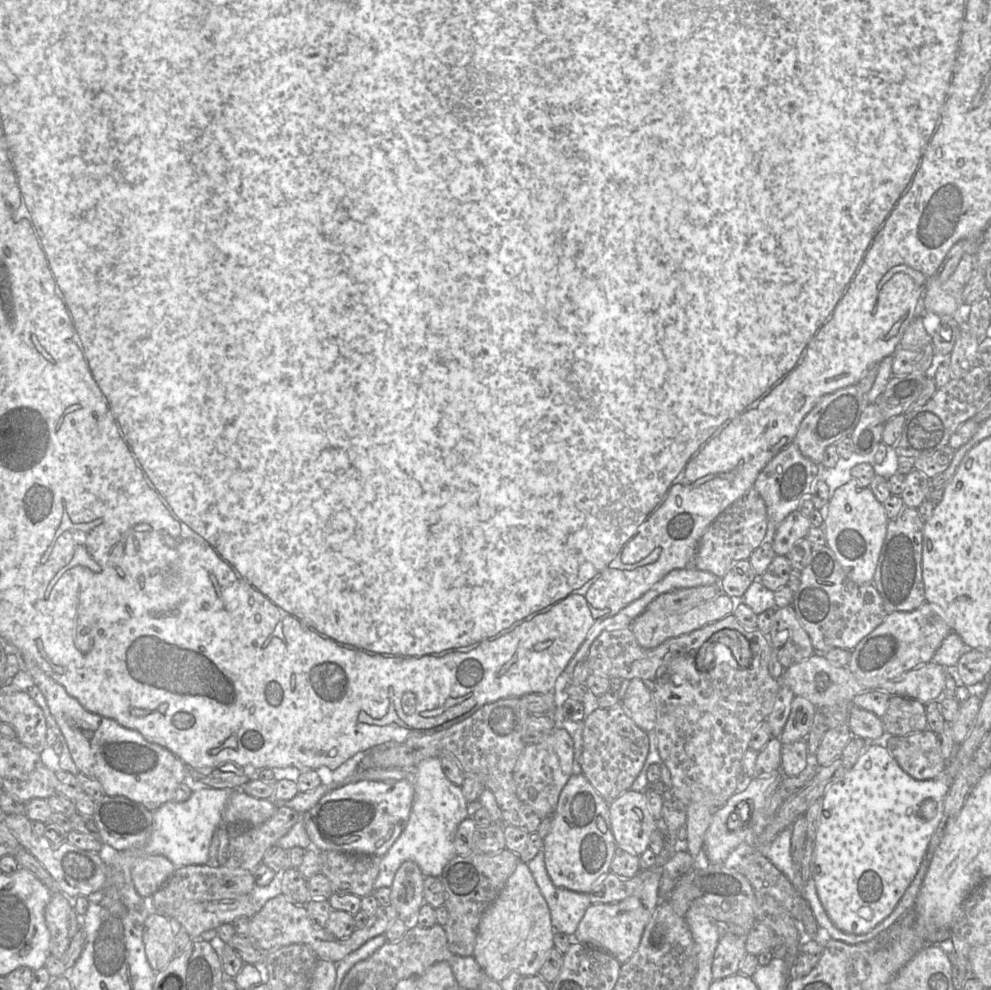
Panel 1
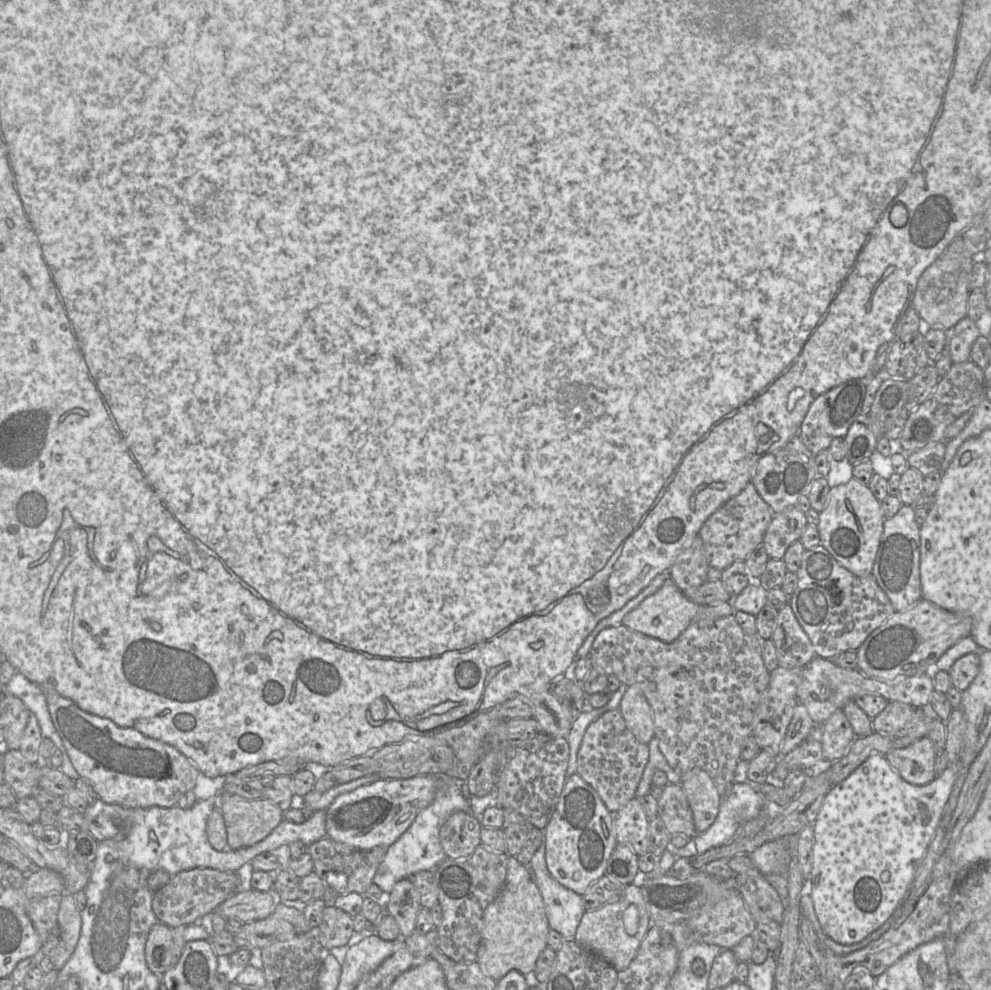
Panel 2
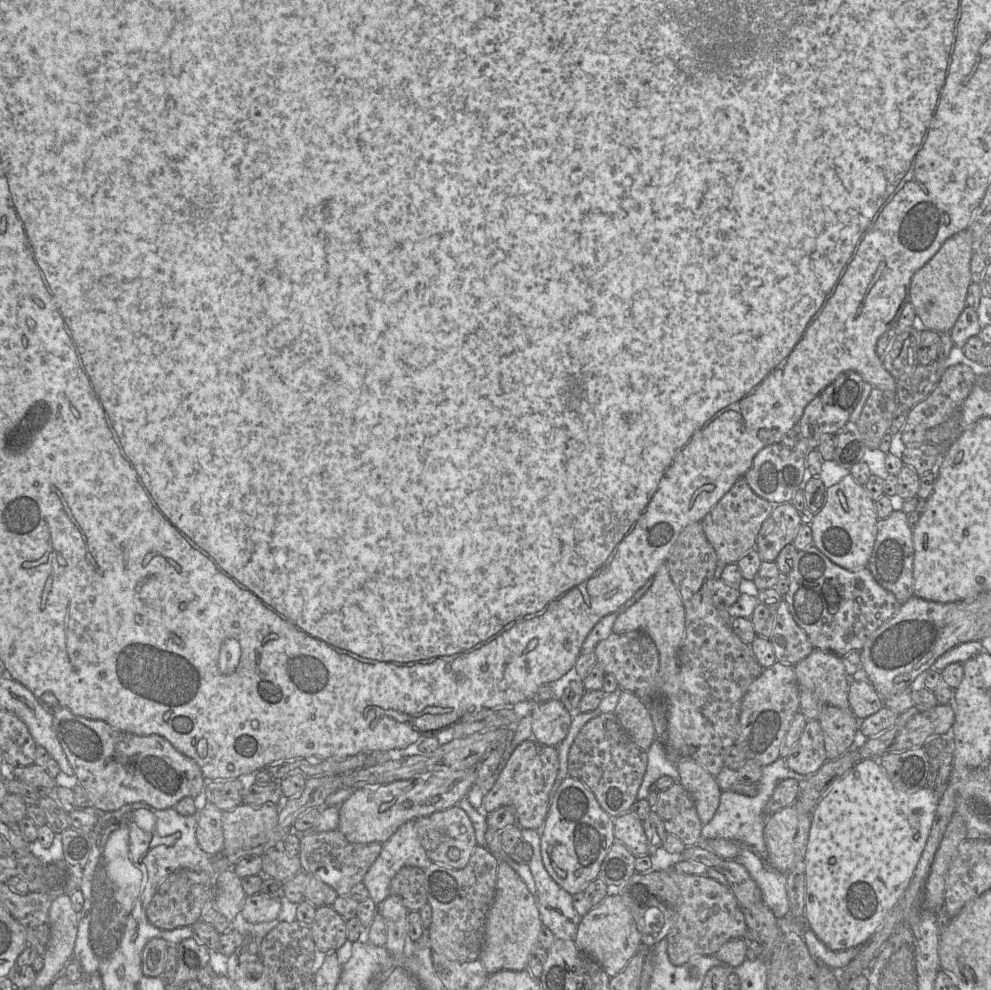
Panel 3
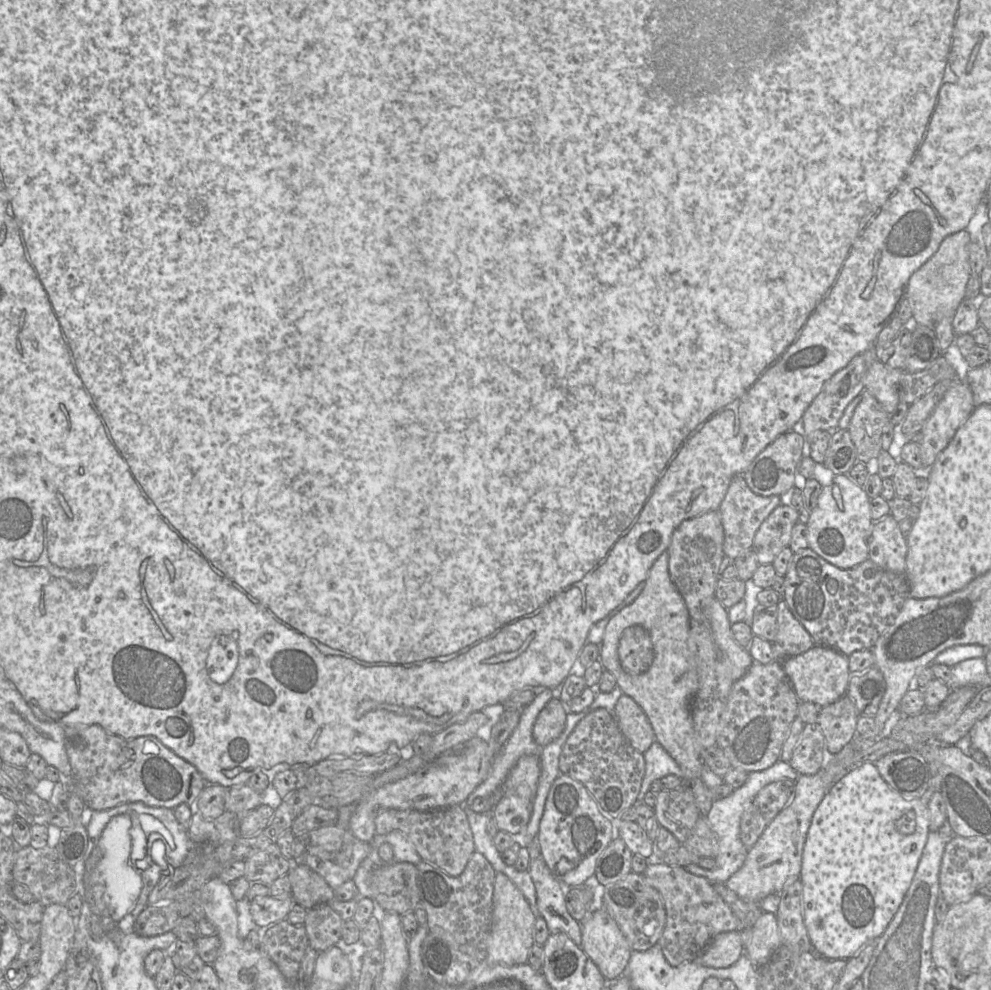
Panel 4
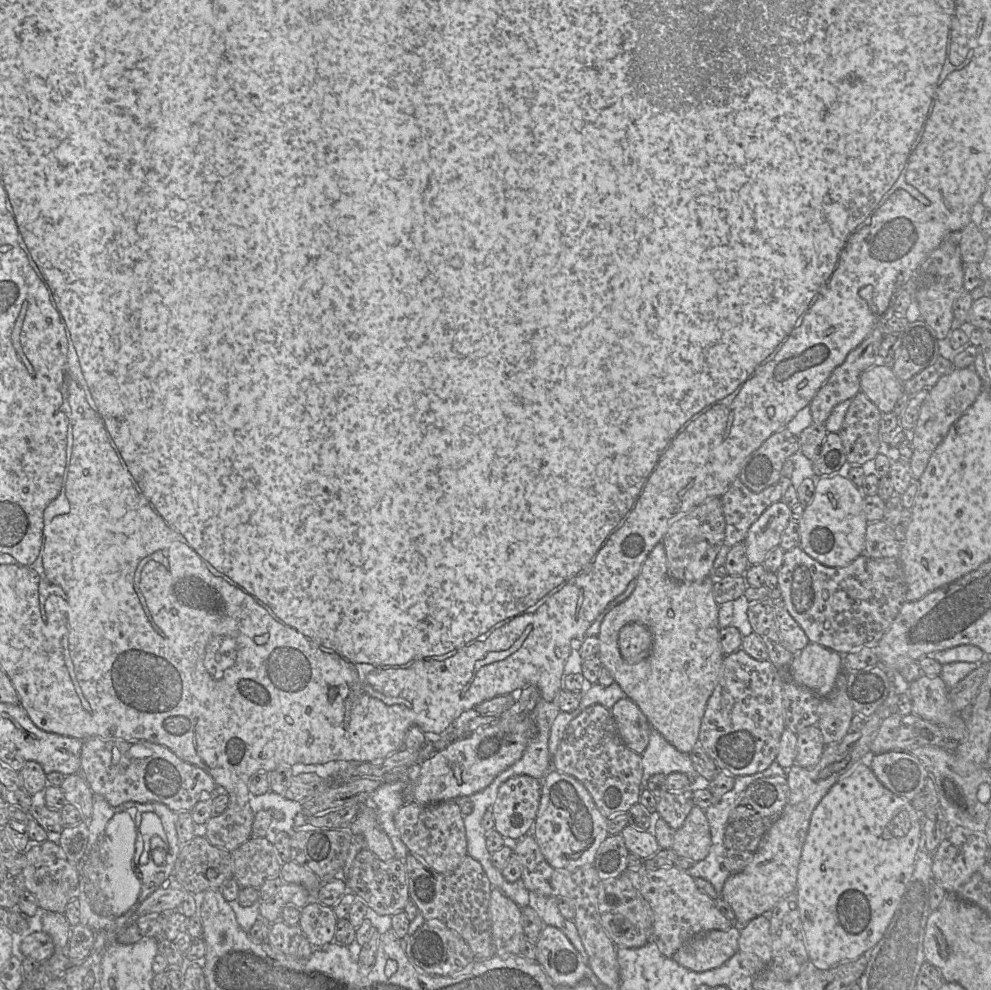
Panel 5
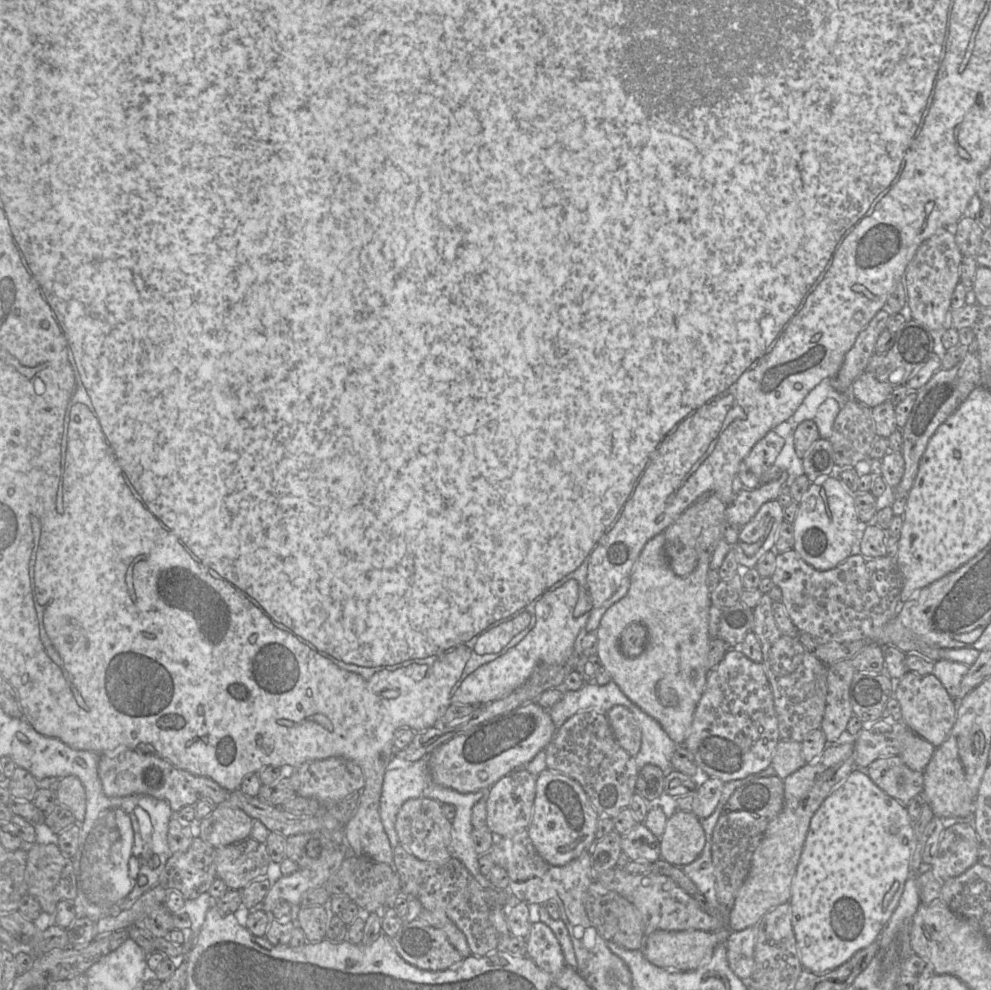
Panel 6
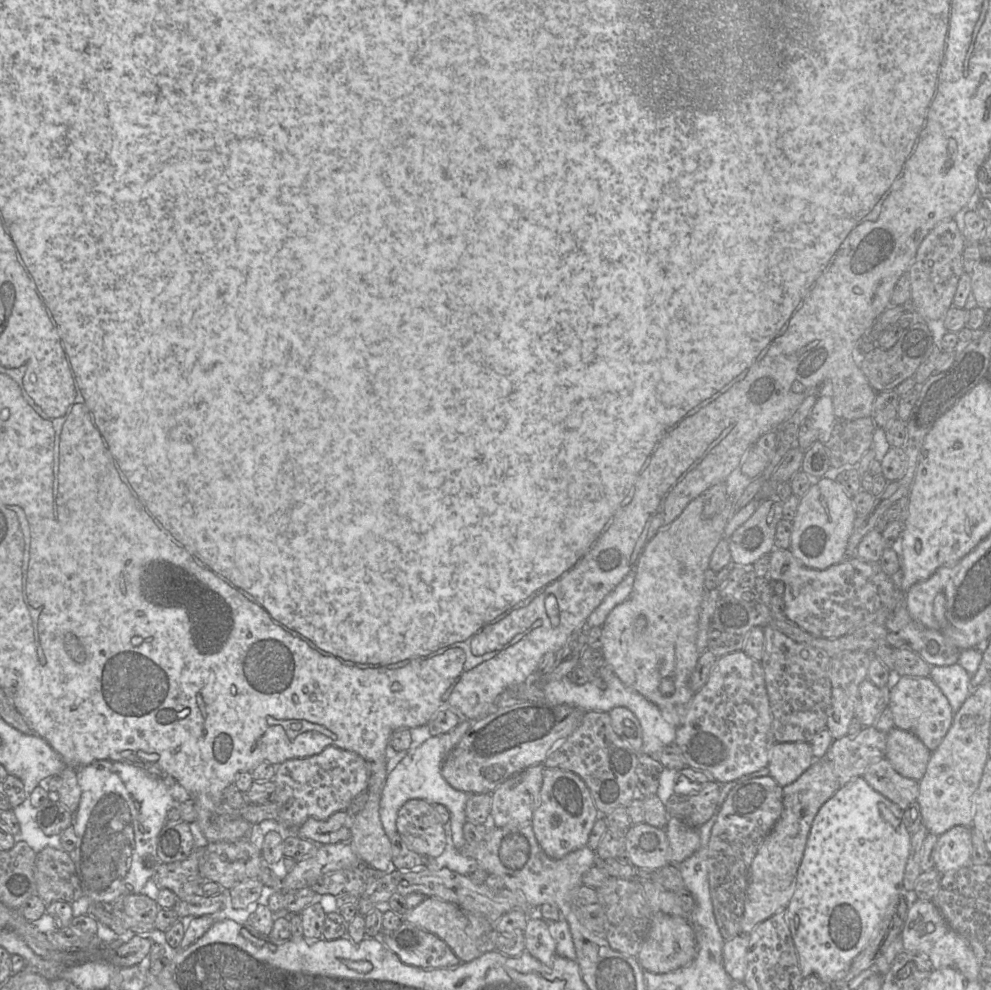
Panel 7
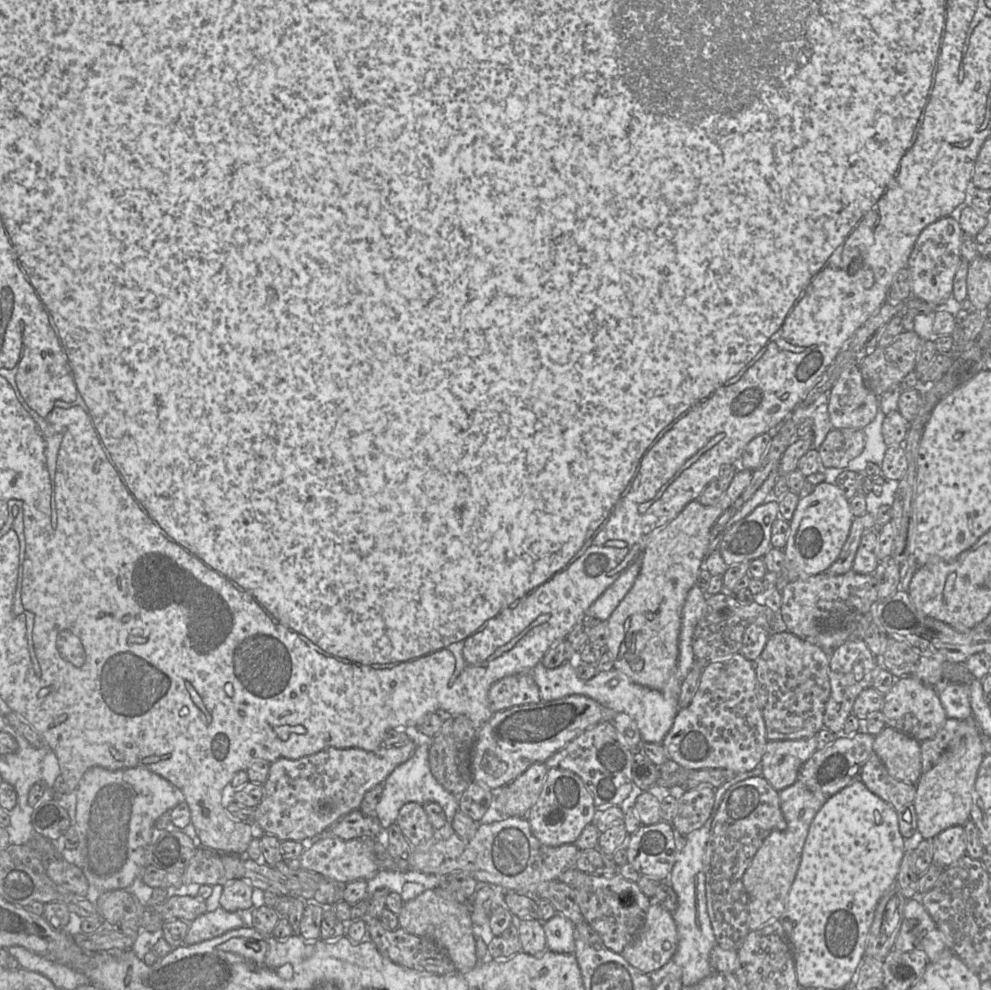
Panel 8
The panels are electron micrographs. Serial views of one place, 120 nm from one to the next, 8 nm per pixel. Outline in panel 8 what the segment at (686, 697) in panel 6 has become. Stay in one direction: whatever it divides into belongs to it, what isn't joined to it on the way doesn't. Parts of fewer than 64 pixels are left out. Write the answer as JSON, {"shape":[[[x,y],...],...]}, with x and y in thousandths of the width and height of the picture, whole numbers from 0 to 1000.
{"shape":[[[746,473],[739,487],[737,488],[735,494],[723,509],[718,511],[710,511],[704,505],[697,506],[679,526],[677,526],[667,535],[662,537],[662,539],[659,541],[657,546],[651,553],[648,559],[647,577],[639,593],[636,595],[636,597],[633,599],[630,605],[625,609],[625,611],[621,614],[621,616],[618,618],[617,622],[613,626],[614,645],[610,653],[610,657],[613,657],[618,663],[620,676],[623,676],[624,678],[630,680],[640,690],[646,691],[648,693],[657,696],[668,697],[672,692],[672,690],[674,689],[675,685],[677,684],[678,680],[680,679],[683,672],[684,661],[685,661],[684,649],[685,649],[685,639],[686,639],[687,624],[688,624],[688,615],[695,596],[698,594],[698,592],[702,590],[705,577],[708,574],[708,571],[712,564],[712,559],[714,555],[718,533],[720,532],[724,525],[728,522],[728,520],[736,512],[738,512],[741,509],[741,507],[748,501],[750,496],[756,490],[758,483],[759,483],[759,476]]]}

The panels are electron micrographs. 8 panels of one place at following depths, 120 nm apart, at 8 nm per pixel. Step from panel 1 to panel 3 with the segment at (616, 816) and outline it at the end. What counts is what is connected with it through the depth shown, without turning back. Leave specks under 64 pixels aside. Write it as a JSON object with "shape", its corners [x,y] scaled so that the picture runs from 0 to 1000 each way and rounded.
{"shape":[[[634,819],[620,826],[620,844],[621,849],[627,849],[641,866],[655,863],[649,829],[641,821]]]}

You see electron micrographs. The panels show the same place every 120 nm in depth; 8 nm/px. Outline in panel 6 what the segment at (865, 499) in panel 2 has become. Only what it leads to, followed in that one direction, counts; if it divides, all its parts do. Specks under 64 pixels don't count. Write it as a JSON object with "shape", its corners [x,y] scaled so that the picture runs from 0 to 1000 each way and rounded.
{"shape":[[[829,482],[820,486],[806,507],[800,532],[800,555],[814,570],[827,577],[843,574],[860,561],[861,549],[869,535],[863,500],[843,482]]]}

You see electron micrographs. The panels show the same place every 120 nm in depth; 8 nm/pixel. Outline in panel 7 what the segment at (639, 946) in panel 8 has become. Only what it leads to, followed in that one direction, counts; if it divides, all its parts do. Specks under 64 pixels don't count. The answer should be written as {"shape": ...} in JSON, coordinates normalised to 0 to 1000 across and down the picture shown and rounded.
{"shape":[[[662,921],[658,923],[655,941],[641,968],[650,981],[667,984],[693,976],[702,963],[702,944],[695,928]]]}

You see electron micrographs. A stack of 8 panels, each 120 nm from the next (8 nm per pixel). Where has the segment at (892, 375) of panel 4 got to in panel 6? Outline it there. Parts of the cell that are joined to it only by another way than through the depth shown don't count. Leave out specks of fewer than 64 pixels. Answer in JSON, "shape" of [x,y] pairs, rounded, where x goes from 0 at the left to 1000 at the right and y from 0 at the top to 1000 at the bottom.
{"shape":[[[872,375],[860,388],[857,399],[881,412],[898,403],[902,392],[888,386],[880,377]]]}

